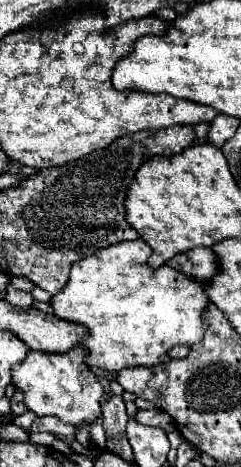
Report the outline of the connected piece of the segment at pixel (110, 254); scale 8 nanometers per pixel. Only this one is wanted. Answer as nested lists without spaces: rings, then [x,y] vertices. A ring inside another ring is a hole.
[[[141,240],[133,242],[117,242],[99,250],[71,266],[67,286],[51,296],[49,306],[53,308],[53,316],[59,320],[83,326],[87,334],[81,338],[81,344],[89,350],[85,356],[85,364],[89,368],[97,366],[107,372],[119,372],[121,368],[131,366],[153,366],[165,360],[165,354],[177,344],[197,344],[201,340],[201,332],[205,332],[203,314],[209,298],[205,296],[205,282],[187,280],[181,272],[161,266],[157,270],[149,268],[147,258],[151,248]]]

